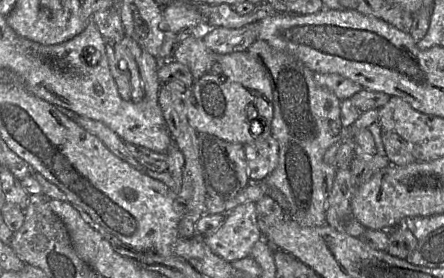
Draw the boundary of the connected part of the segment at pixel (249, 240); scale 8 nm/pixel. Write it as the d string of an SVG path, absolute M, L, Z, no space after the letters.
M255 202L236 206L225 215L222 225L215 232L204 235L208 247L228 262L250 256L253 246L262 238Z

